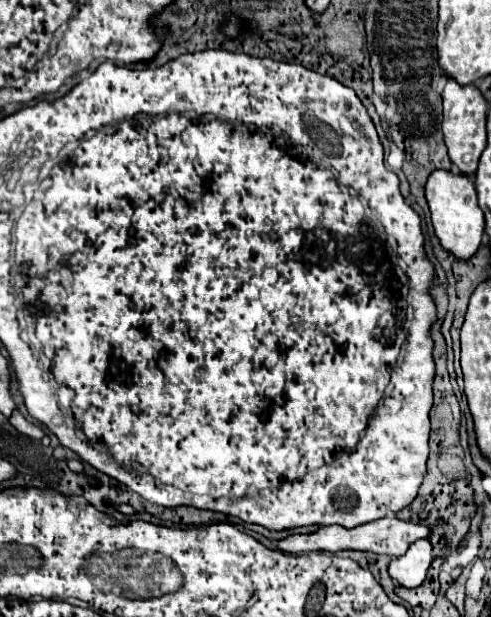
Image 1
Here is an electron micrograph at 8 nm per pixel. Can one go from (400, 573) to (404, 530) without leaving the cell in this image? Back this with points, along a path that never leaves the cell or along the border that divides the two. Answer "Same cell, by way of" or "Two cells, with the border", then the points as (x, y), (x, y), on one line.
Two cells, with the border (390, 558), (400, 557), (401, 555), (404, 555), (407, 552), (409, 545), (411, 545), (411, 543), (414, 543), (415, 541), (429, 540)

